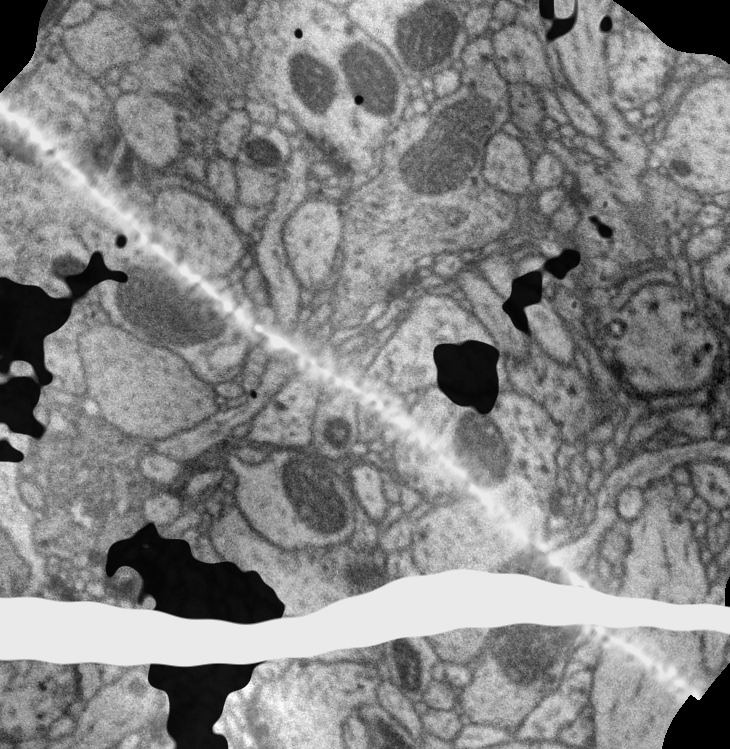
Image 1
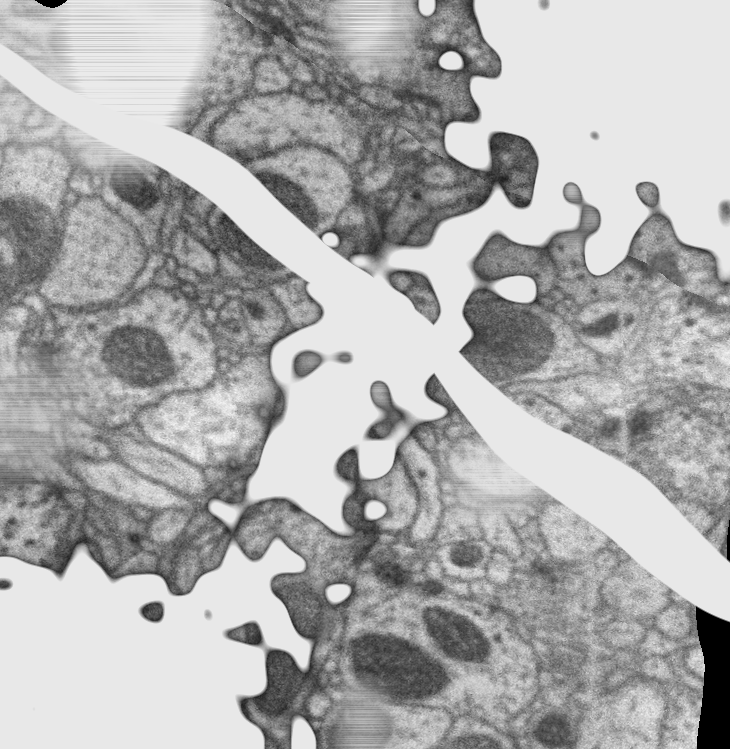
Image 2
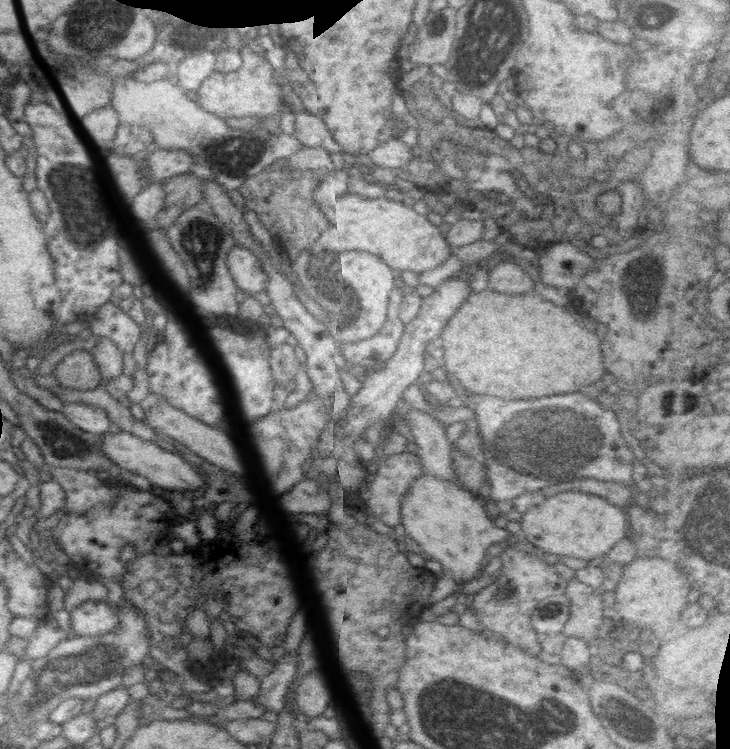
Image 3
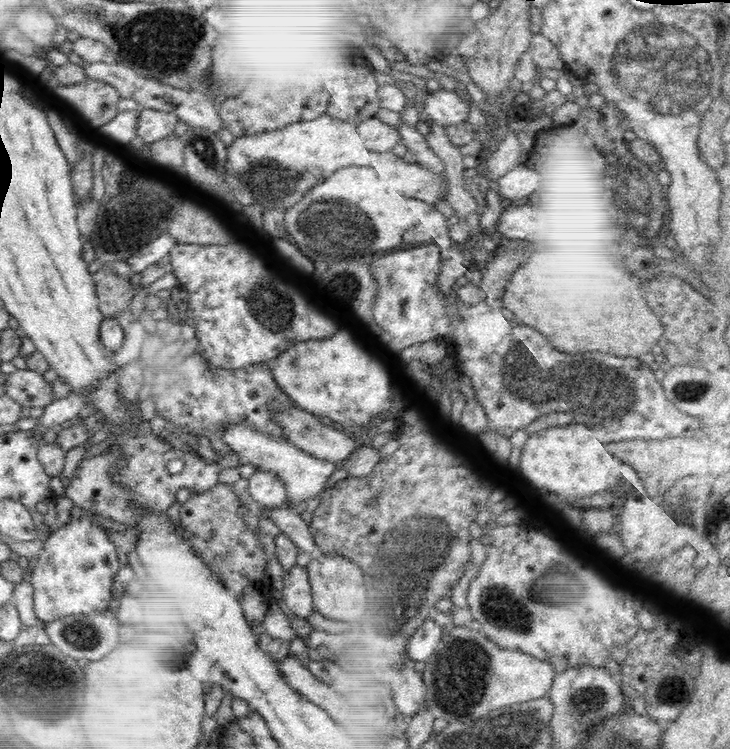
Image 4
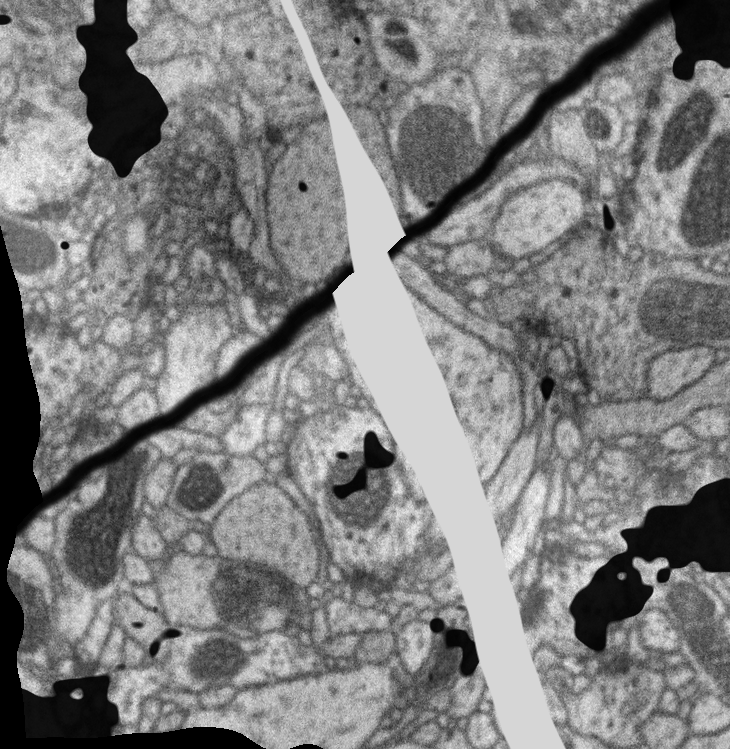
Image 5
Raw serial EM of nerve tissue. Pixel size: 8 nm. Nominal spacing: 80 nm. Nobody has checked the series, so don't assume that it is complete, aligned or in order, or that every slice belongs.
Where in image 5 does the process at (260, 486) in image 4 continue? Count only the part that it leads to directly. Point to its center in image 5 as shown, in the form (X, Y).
(568, 441)

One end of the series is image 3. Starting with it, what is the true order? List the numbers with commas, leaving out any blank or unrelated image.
3, 5, 2, 1, 4

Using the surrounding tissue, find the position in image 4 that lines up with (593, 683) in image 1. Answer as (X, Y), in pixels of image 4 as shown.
(67, 173)

